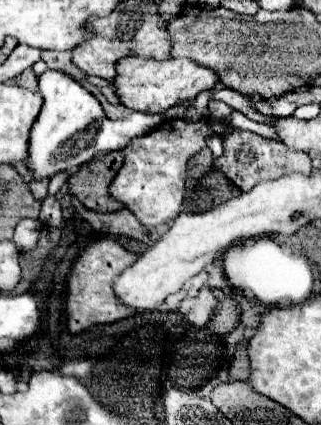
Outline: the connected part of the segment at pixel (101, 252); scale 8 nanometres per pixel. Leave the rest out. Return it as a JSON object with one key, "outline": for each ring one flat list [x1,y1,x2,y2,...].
{"outline":[[101,239,87,247,81,257,77,259,71,277,69,277,69,295,67,295,67,327,71,333,83,333,85,329,93,325,103,323,115,323,121,319,127,319,137,313,137,309,131,309,129,305,121,305,121,301,115,297,113,281,123,269,131,267,137,261,137,253,127,251,121,247,115,239]]}

